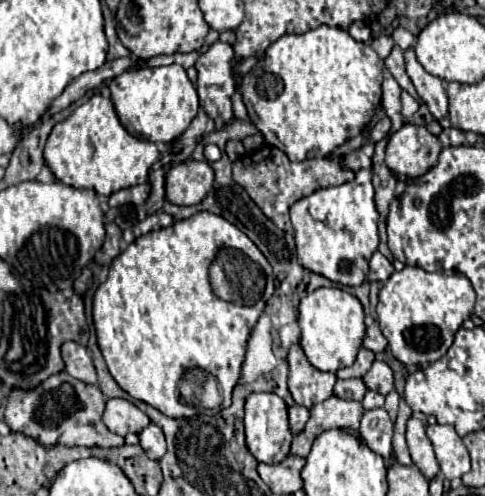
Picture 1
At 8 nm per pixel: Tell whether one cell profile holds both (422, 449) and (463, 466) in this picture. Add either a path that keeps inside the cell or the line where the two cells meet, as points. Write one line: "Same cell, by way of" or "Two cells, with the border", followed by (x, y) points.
Two cells, with the border (426, 425), (426, 436), (428, 437), (428, 440), (432, 443), (432, 446), (434, 447), (434, 452), (438, 464), (440, 465), (440, 474)

